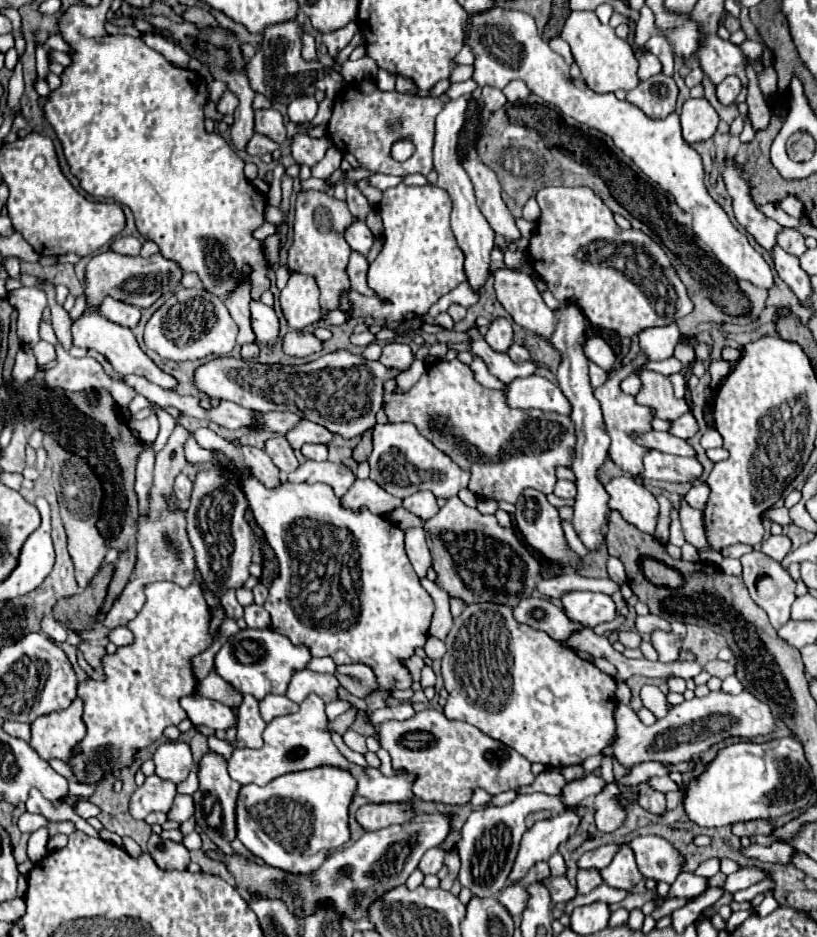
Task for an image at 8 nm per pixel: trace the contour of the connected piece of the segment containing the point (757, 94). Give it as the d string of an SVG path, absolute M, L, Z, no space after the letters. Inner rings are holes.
M749 67L747 71L747 79L749 79L749 95L747 95L747 105L749 105L749 123L753 127L753 131L763 131L763 127L767 127L767 123L771 121L771 107L769 103L763 99L759 85L757 85L757 75L755 71Z

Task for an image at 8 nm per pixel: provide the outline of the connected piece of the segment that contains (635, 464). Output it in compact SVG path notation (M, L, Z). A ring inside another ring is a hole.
M639 353L627 367L623 367L619 373L615 373L613 377L609 377L609 379L605 381L605 385L601 385L601 387L595 389L595 399L599 399L601 411L603 411L603 423L605 423L605 427L607 427L607 433L611 435L609 457L613 459L613 463L615 463L617 467L621 467L623 471L627 471L627 473L631 473L631 475L639 475L639 473L643 471L641 457L643 457L643 453L645 453L645 449L639 447L631 437L633 437L633 435L639 435L639 433L645 433L645 431L651 429L651 425L649 425L649 423L651 423L651 411L649 411L647 407L643 407L643 405L637 405L633 395L625 395L625 393L619 389L619 381L621 381L623 377L627 377L635 365L643 365L645 361L647 361L645 355Z

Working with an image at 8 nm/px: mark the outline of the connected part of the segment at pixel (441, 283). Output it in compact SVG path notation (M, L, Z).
M399 183L383 191L377 211L385 227L383 249L367 273L367 285L375 295L365 297L355 289L343 291L339 309L349 317L373 317L385 323L401 321L409 313L425 315L431 305L465 281L465 255L457 247L449 223L451 199L447 199L447 191L439 191L435 185L413 187Z

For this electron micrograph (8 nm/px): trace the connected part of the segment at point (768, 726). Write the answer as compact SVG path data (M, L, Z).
M711 691L707 697L693 697L691 701L673 705L664 718L649 727L641 723L638 715L628 705L617 705L614 717L619 739L615 743L613 755L625 767L633 767L643 761L665 761L677 765L687 761L695 753L707 751L713 743L719 743L727 737L753 739L775 729L775 717L769 705L755 699L747 691L739 695Z

